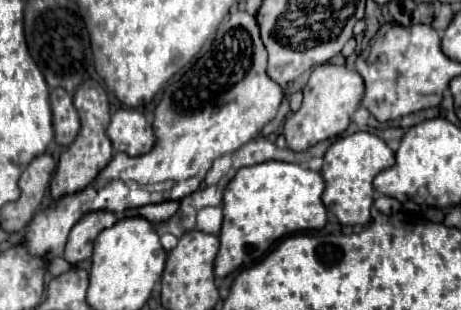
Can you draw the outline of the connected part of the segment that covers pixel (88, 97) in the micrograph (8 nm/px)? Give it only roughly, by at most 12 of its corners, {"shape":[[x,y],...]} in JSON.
{"shape":[[106,90],[74,92],[80,132],[58,160],[54,200],[84,190],[112,158]]}

